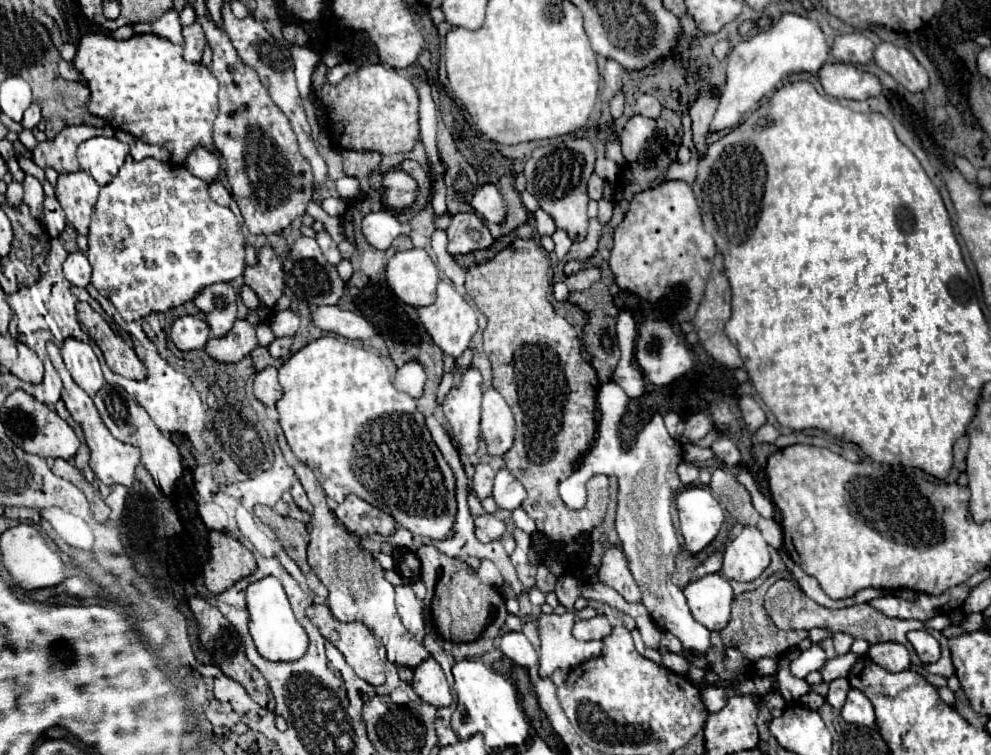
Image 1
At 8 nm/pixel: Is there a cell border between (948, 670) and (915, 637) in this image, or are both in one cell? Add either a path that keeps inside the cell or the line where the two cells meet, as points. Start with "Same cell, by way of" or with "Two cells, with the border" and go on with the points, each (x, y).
Two cells, with the border (925, 665), (933, 665), (941, 656), (940, 643), (929, 631)

